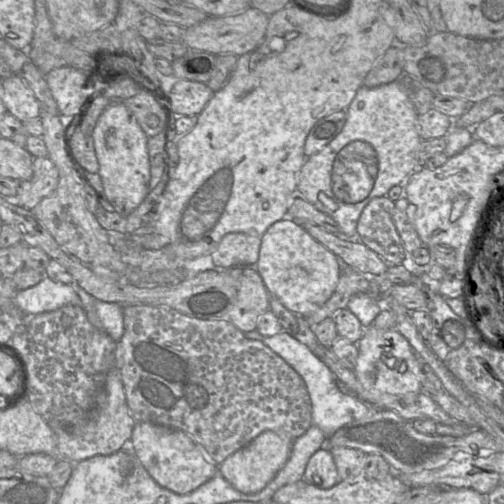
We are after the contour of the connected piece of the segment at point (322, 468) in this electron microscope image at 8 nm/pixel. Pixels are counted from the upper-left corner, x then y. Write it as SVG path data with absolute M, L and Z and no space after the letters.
M329 447L318 449L309 459L303 479L317 487L328 489L337 484L339 474Z

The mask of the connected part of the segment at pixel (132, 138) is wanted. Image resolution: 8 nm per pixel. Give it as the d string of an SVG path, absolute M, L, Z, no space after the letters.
M112 103L103 111L92 136L99 163L98 174L101 177L106 198L116 212L127 216L144 201L149 193L148 137L123 103Z

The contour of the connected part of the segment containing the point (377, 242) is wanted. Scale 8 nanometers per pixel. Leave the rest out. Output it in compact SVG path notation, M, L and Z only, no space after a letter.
M387 196L373 198L358 220L358 240L389 265L408 264L408 254L394 224L394 209L395 202Z

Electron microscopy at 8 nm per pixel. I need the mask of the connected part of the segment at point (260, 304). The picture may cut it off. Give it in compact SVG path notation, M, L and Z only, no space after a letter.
M254 266L220 269L229 272L238 283L235 303L228 320L243 333L256 330L259 317L269 310L270 294Z

